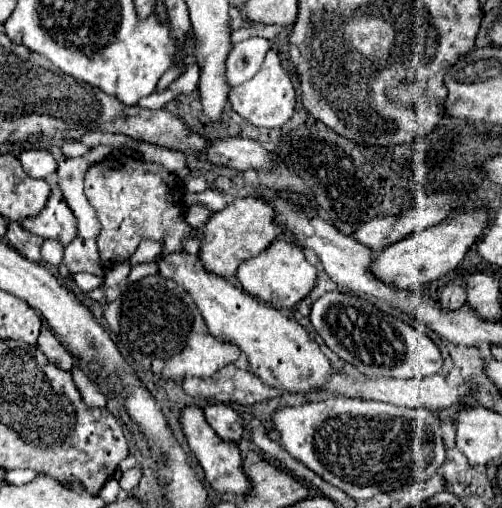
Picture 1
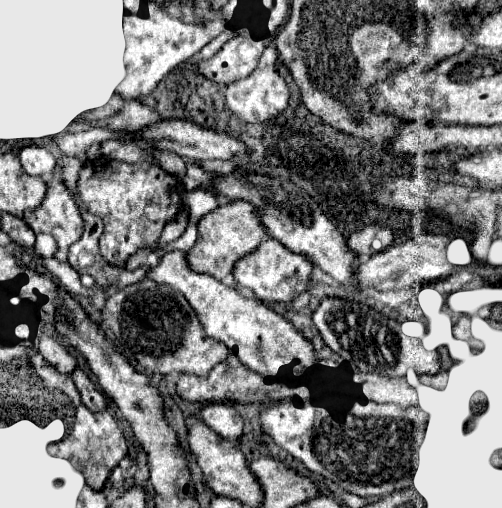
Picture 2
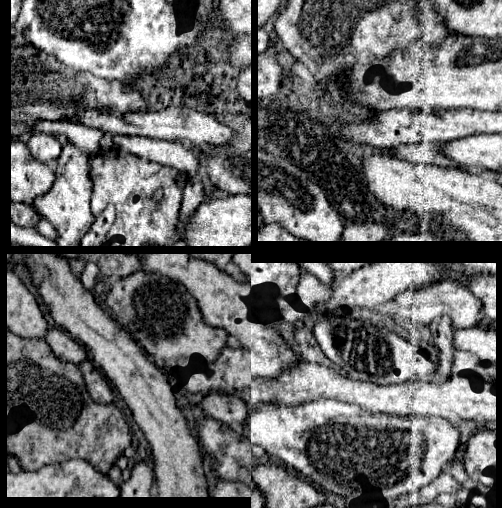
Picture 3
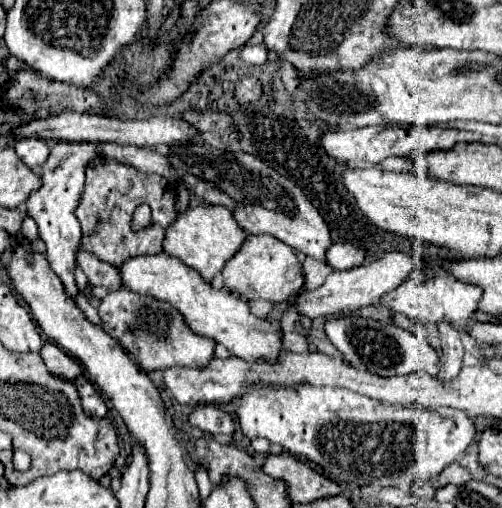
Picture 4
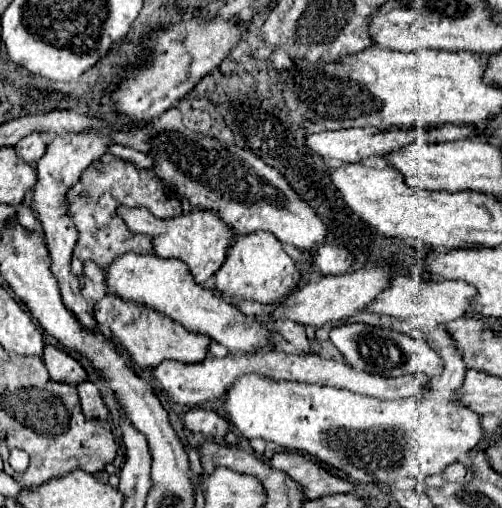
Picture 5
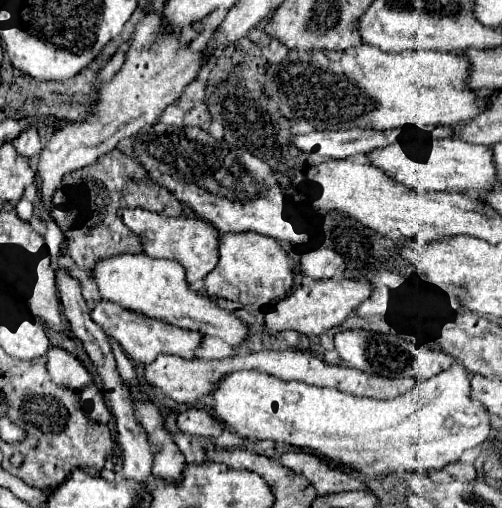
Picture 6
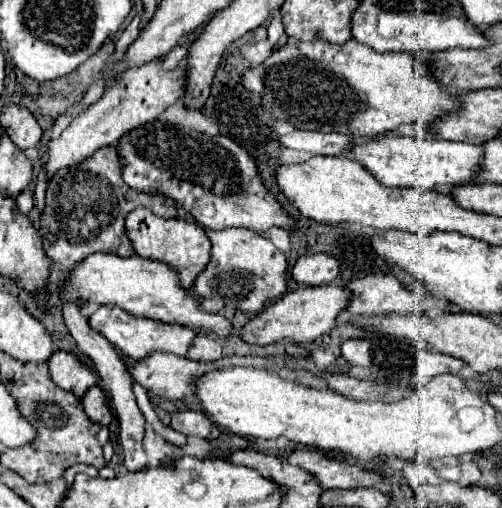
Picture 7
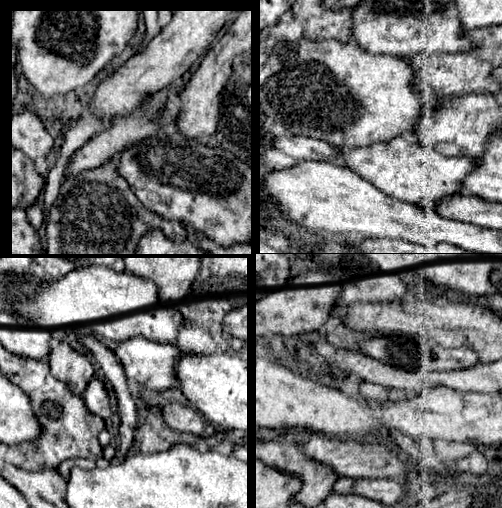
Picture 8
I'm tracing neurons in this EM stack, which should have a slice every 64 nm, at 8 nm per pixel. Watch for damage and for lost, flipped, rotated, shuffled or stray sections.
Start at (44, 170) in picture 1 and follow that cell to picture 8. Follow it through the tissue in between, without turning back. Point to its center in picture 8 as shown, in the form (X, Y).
(25, 133)

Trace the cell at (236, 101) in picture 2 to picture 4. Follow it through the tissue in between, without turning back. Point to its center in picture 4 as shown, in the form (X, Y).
(250, 90)

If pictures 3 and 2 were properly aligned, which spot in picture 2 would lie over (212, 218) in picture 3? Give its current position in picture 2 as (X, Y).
(202, 227)

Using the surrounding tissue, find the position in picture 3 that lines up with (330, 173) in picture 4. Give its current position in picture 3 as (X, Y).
(336, 159)

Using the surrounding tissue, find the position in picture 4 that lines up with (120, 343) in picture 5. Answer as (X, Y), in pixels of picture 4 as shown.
(120, 343)

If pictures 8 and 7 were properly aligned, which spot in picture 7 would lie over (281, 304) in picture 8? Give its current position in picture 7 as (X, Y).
(277, 317)

